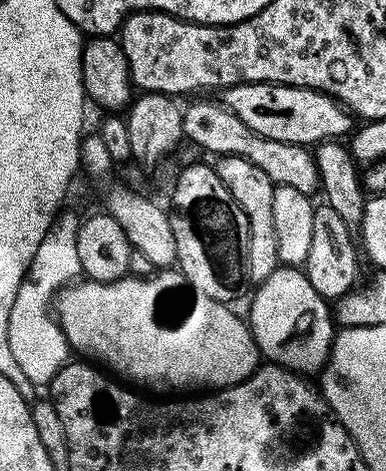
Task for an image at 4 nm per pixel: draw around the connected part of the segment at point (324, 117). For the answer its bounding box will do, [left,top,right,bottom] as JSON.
[222,84,354,146]

